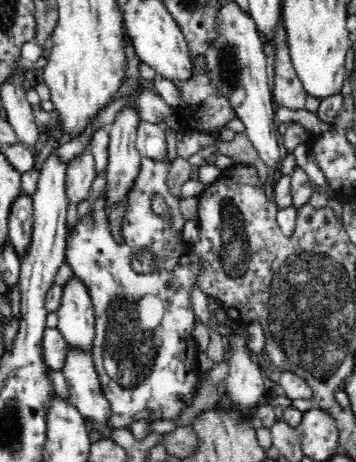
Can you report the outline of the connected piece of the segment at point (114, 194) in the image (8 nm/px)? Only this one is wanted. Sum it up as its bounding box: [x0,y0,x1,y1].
[104,106,143,233]

